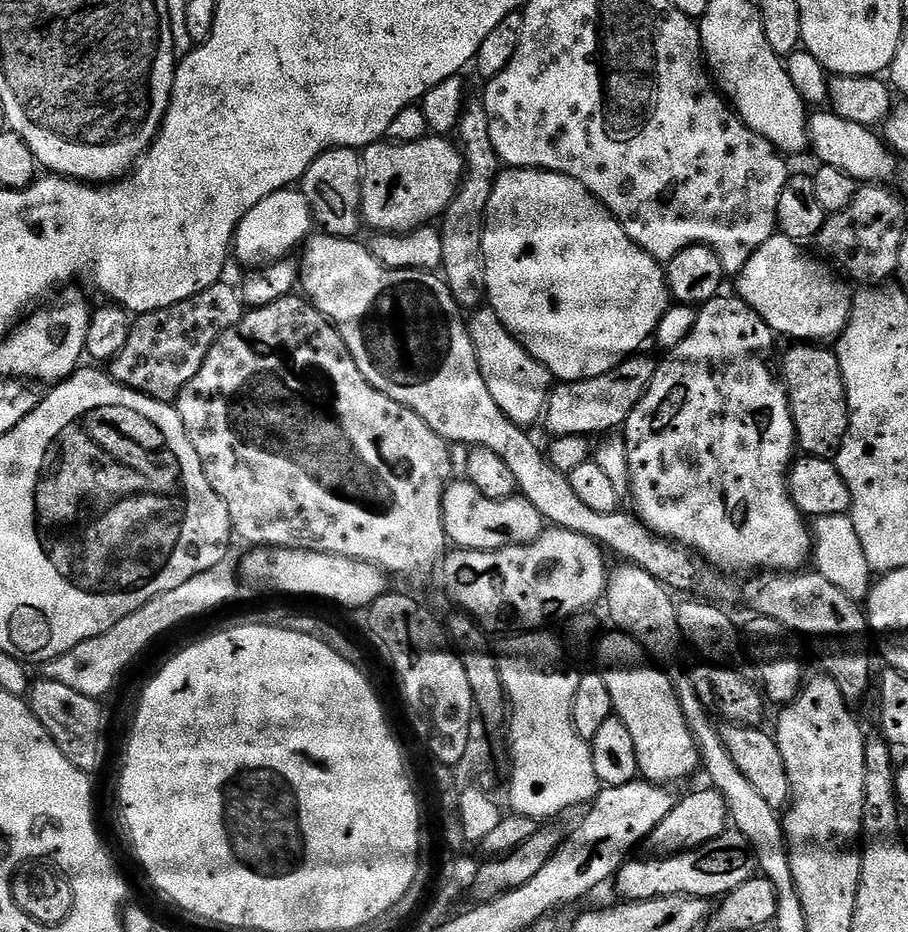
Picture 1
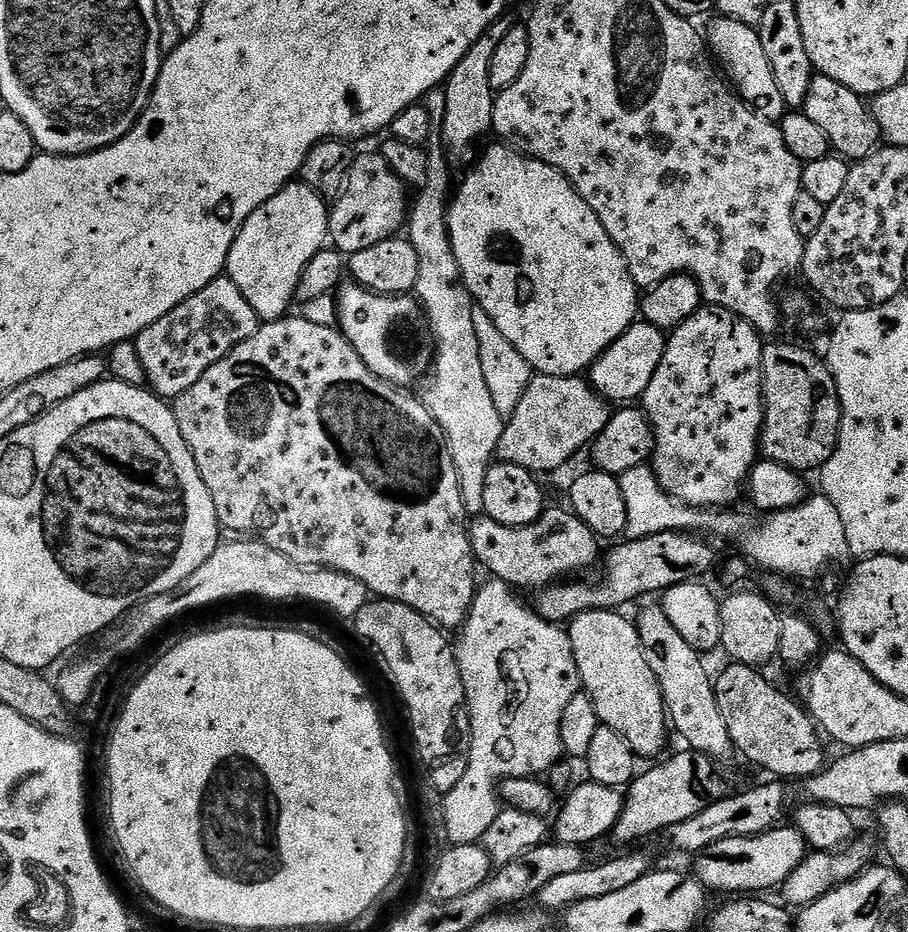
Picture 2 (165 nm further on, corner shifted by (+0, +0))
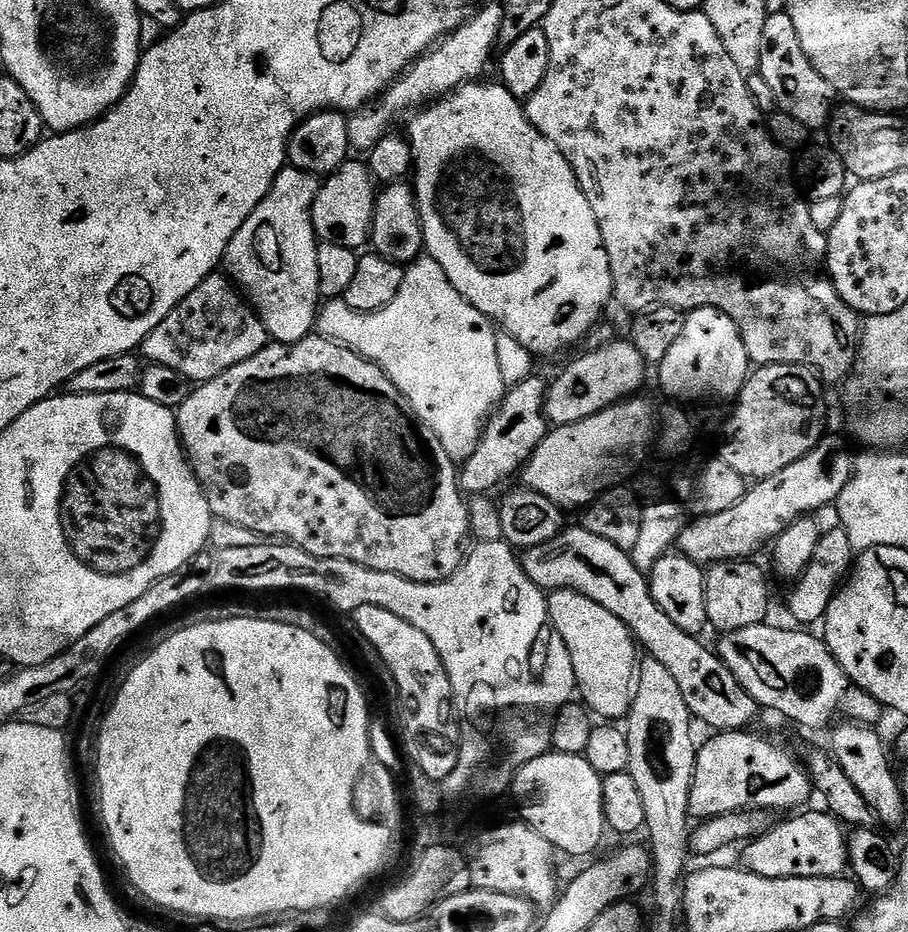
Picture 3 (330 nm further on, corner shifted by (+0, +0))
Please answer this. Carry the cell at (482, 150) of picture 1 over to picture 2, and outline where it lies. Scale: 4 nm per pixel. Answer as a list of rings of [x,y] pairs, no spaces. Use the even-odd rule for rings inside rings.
[[[501,18],[466,50],[466,58],[454,66],[454,70],[448,76],[442,91],[446,94],[446,110],[444,121],[440,125],[444,149],[448,151],[448,159],[453,165],[464,164],[468,166],[477,159],[476,143],[492,132],[492,119],[494,118],[494,106],[496,96],[490,82],[490,62],[494,59],[494,50],[498,50],[498,42],[506,38],[506,34],[514,27],[513,21],[508,18]]]

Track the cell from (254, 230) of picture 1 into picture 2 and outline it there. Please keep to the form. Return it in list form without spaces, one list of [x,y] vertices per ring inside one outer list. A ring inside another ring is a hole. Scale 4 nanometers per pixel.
[[[300,180],[291,181],[269,202],[264,203],[246,220],[236,235],[234,246],[228,255],[227,275],[235,282],[243,297],[254,307],[261,321],[278,320],[287,315],[290,302],[293,303],[297,284],[310,260],[323,251],[328,240],[329,205],[325,197],[317,194],[308,184]]]

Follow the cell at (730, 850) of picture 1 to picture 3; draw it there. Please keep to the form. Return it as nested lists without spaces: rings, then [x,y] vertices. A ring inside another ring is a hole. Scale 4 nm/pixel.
[[[808,811],[781,819],[784,820],[781,824],[779,821],[761,836],[747,841],[742,848],[743,867],[754,874],[762,874],[762,878],[826,878],[841,875],[849,867],[849,837],[845,825],[827,811]]]

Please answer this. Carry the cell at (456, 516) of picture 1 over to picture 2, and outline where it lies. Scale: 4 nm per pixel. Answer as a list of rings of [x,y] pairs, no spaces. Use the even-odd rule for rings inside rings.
[[[545,507],[543,514],[537,520],[520,526],[504,526],[502,522],[496,522],[494,518],[483,514],[477,515],[471,521],[468,529],[472,552],[476,556],[477,565],[483,571],[485,568],[486,571],[492,572],[488,574],[502,581],[503,584],[512,585],[513,589],[516,590],[521,590],[520,588],[532,588],[531,590],[534,590],[539,586],[555,581],[557,578],[567,577],[564,576],[567,572],[576,572],[579,568],[586,567],[596,555],[598,555],[597,557],[601,555],[601,541],[596,533],[590,530],[590,526],[586,526],[586,522],[578,519],[575,512],[567,507],[564,508]]]

